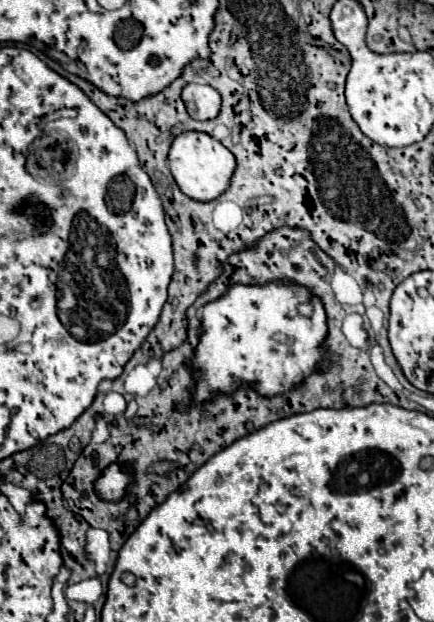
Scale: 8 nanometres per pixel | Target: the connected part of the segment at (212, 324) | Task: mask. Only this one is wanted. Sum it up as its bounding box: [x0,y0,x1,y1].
[191,281,327,401]

